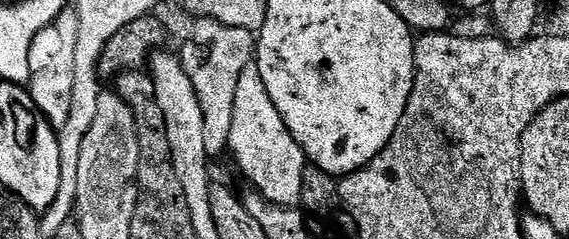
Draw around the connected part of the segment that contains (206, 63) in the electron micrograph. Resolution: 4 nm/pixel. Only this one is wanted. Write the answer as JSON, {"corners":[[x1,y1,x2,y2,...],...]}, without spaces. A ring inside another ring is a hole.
{"corners":[[203,18,195,22,192,35,185,43,180,58,191,77,195,90,198,92,199,103,205,119,205,139,210,155,226,153,232,127,232,115,235,109,236,83,240,83,240,75,246,65,251,64,251,50,255,48,256,37,244,28,233,28,220,24,213,19],[250,49,250,53,248,50]]}

